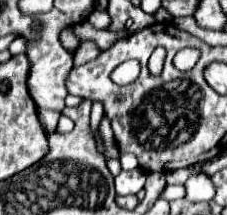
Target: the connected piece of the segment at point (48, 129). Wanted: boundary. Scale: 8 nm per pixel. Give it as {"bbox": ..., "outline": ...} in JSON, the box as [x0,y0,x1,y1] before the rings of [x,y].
{"bbox":[39,109,59,135],"outline":[[[39,109],[39,123],[43,127],[43,131],[47,135],[51,135],[57,127],[57,121],[59,121],[59,113],[57,111],[49,111],[49,109]]]}

